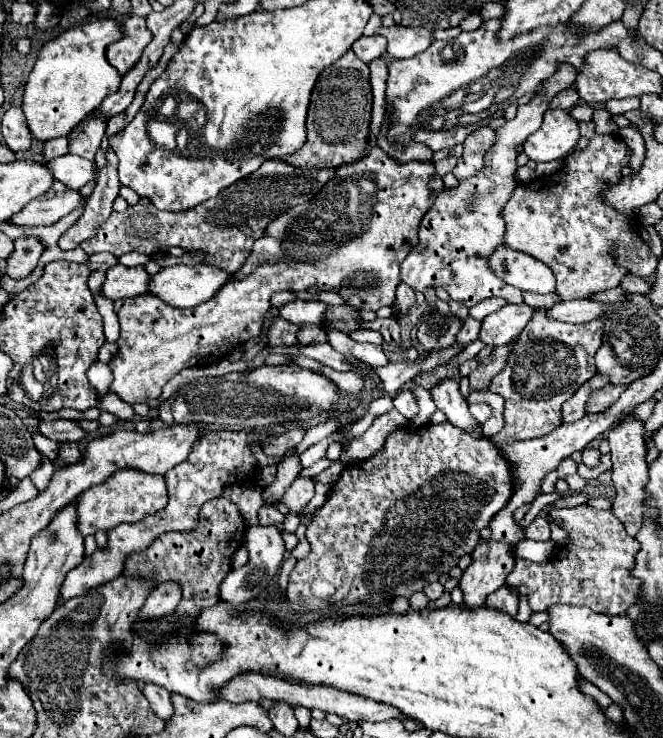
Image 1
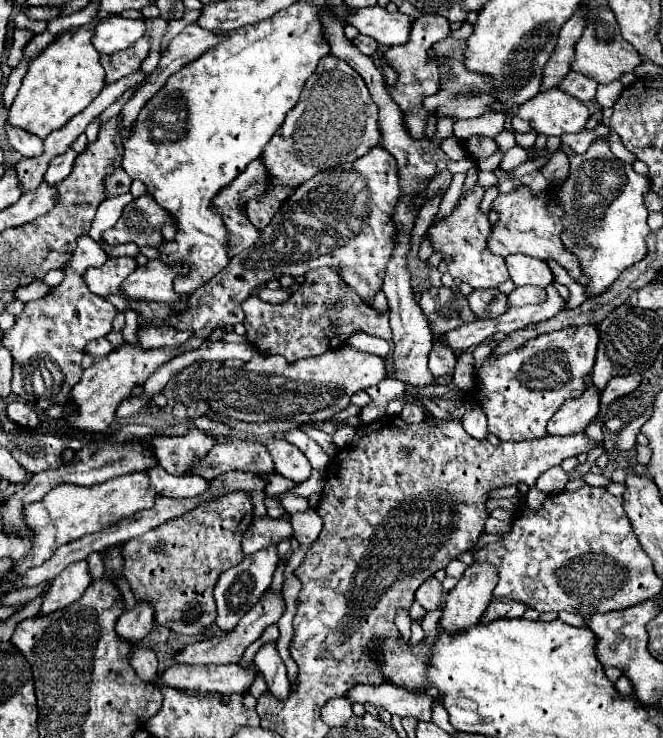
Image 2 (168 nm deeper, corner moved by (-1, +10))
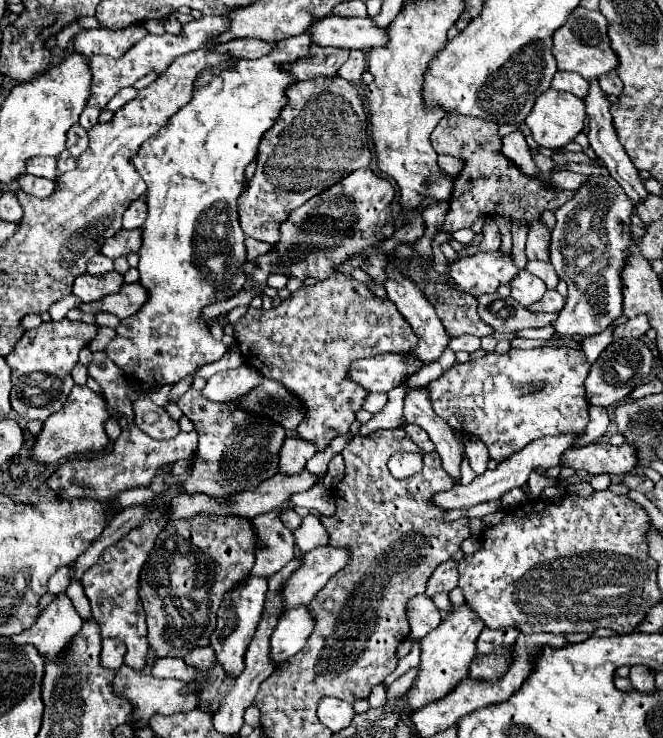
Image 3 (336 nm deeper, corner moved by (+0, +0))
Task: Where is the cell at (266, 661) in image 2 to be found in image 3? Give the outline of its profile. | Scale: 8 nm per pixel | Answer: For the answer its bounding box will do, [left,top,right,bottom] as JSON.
[269,605,313,669]

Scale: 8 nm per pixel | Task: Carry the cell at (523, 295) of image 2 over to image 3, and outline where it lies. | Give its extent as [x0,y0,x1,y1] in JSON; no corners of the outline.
[529,291,565,313]

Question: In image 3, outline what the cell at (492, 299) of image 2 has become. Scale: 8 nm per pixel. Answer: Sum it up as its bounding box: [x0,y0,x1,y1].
[477,293,557,333]

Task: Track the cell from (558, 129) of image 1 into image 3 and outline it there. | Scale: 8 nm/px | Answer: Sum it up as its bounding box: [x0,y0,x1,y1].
[525,89,585,149]

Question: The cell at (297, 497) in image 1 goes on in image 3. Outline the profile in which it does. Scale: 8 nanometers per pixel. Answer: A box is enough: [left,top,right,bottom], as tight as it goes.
[277,439,317,475]

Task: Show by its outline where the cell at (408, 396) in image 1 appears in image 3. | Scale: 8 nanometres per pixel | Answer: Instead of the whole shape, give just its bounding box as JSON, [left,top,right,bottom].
[401,423,435,451]

